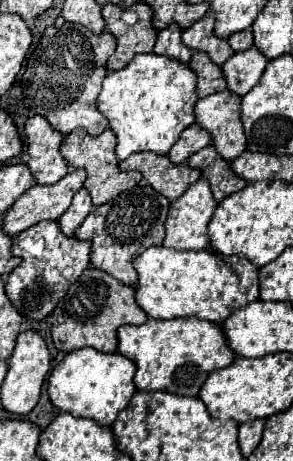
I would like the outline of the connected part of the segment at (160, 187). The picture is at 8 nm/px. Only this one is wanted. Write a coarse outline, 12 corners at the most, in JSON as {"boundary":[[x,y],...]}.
{"boundary":[[138,151],[120,161],[136,169],[156,193],[178,199],[202,177],[168,155]]}

